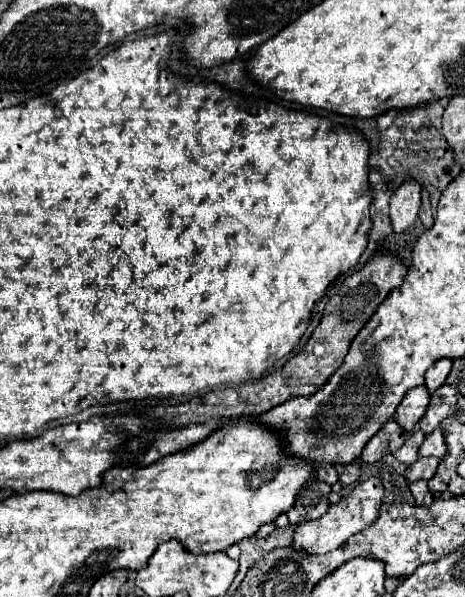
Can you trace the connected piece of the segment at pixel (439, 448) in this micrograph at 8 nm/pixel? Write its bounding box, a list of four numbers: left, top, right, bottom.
[419,428,447,458]

